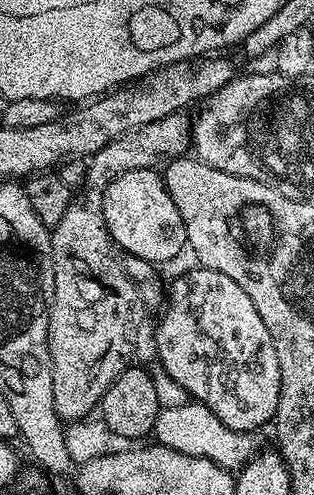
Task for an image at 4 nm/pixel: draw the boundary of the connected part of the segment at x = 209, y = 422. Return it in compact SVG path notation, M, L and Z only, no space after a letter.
M188 400L179 407L159 409L153 437L157 445L167 446L181 454L212 460L225 470L237 472L254 457L256 447L249 433L228 428L203 402Z

